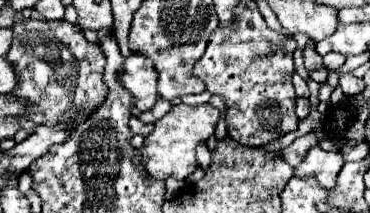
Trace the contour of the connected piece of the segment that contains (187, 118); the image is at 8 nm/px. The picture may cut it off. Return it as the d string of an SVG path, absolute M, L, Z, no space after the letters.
M177 104L163 118L155 122L155 130L145 138L145 148L137 150L135 160L143 158L145 162L143 168L149 172L149 176L157 180L165 180L167 176L185 180L199 166L195 158L197 146L201 146L209 136L215 134L217 122L219 122L219 110L211 104L199 104L199 106Z

